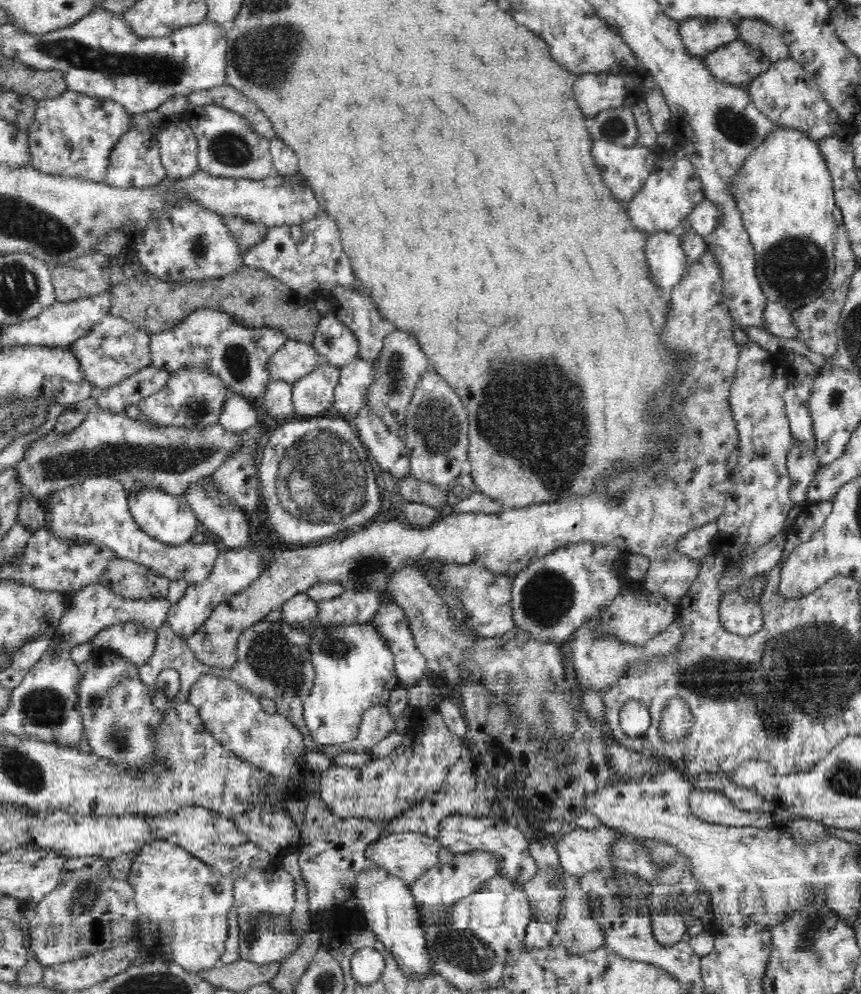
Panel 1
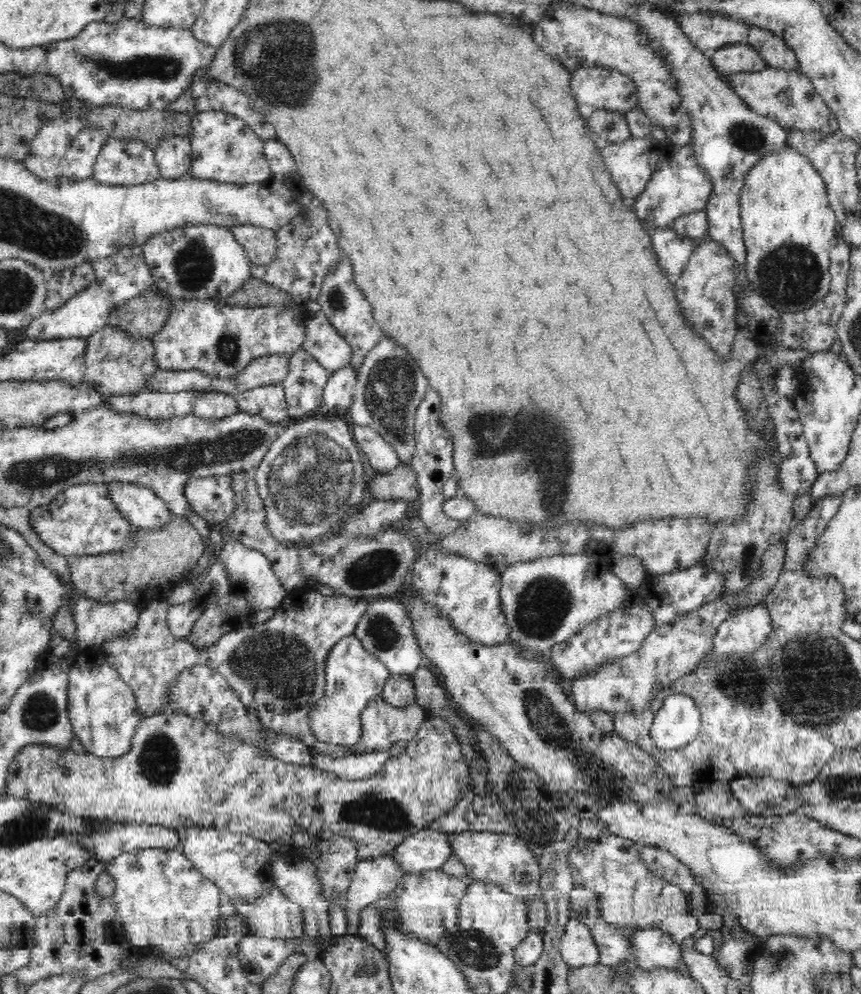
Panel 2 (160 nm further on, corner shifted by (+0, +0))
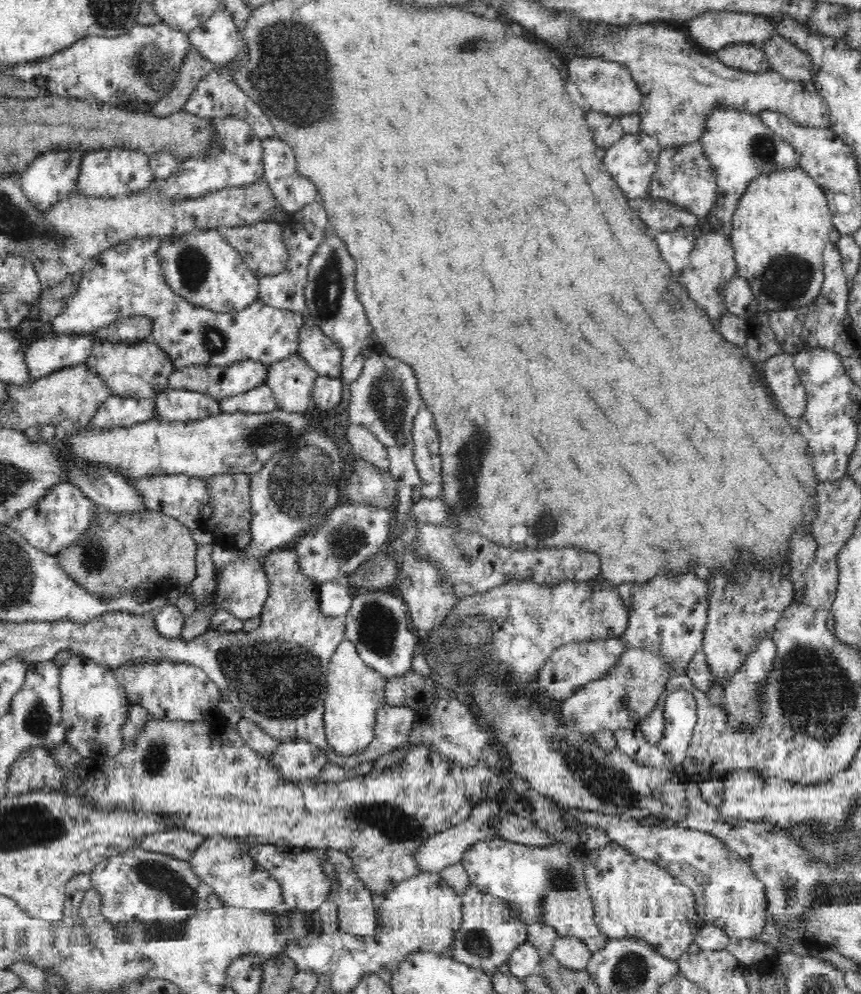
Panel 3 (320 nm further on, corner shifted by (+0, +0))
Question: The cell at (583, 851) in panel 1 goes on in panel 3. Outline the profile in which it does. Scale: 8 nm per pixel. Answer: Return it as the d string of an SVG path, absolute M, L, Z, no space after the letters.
M611 840L594 852L586 850L585 847L581 848L579 855L583 861L584 879L593 904L594 921L603 935L606 935L608 940L628 937L644 938L664 957L678 960L680 955L688 950L688 946L695 942L698 932L704 926L699 918L693 891L688 886L677 882L672 874L658 864L631 854L631 851L620 843Z

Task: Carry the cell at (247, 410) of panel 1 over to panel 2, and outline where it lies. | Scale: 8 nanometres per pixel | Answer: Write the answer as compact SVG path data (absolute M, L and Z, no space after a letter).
M203 392L195 401L195 414L200 418L222 421L241 412L236 396L224 392Z

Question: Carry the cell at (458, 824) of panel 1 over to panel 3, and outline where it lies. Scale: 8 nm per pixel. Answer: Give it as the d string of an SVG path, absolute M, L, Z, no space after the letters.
M492 837L474 841L464 852L461 864L469 874L471 885L508 901L527 926L534 922L548 924L561 937L582 938L588 949L596 953L604 950L609 940L594 921L593 904L579 855L581 849L578 846L570 851L565 844L536 847Z

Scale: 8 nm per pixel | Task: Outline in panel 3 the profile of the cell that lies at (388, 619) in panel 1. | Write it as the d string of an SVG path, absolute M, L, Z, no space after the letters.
M387 592L354 593L352 608L346 614L345 638L356 646L362 660L387 679L402 676L412 668L418 639L411 628L404 599Z

